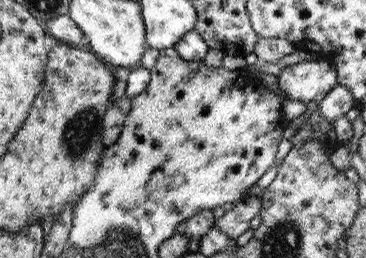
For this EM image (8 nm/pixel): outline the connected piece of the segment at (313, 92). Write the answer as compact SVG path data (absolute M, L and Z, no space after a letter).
M315 58L281 66L278 78L285 98L300 104L318 101L338 84L335 66L329 61Z

